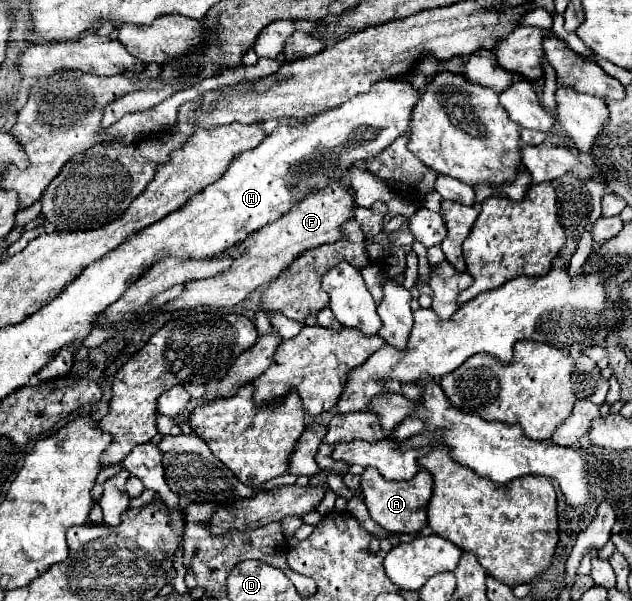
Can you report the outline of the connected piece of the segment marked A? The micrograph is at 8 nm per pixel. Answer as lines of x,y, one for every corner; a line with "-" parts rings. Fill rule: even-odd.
366,467
362,473
362,491
364,491
364,503
370,511
370,517
384,527
390,533
418,533
422,527
426,527
426,505
432,495
432,475
428,471
420,469
416,477
410,481
388,481
384,479
374,467
-
428,477
430,477
430,489
428,489

